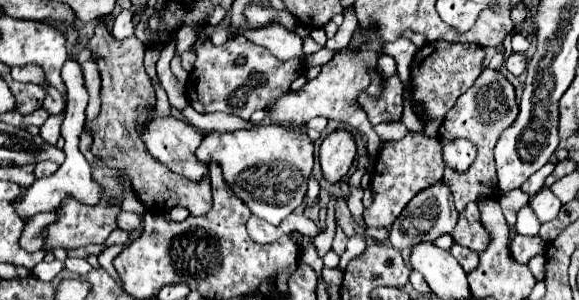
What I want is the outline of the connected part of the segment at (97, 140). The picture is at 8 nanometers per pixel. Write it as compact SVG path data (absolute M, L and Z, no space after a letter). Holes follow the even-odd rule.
M101 23L87 43L87 49L93 51L93 59L97 61L101 75L101 111L93 121L85 121L83 125L83 129L87 129L93 137L91 153L103 159L107 167L119 169L125 177L131 179L133 191L147 211L165 213L181 205L187 207L191 215L205 215L211 209L209 177L193 183L183 175L169 171L161 161L149 155L145 143L141 141L139 127L151 119L149 111L155 105L155 89L143 67L143 43L139 39L117 41ZM139 109L143 109L143 113L139 113Z

